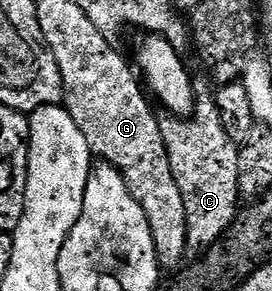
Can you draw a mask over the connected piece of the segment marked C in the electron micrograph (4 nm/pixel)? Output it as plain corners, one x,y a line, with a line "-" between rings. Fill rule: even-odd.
199,80
194,83
194,88
198,97
193,120
163,116
159,118
159,127
165,140
169,164
173,168
173,180
177,180
181,200
185,200
187,249
206,252
230,228
241,206
237,184
239,146
229,140
214,97
210,93
203,94
207,90
206,84

